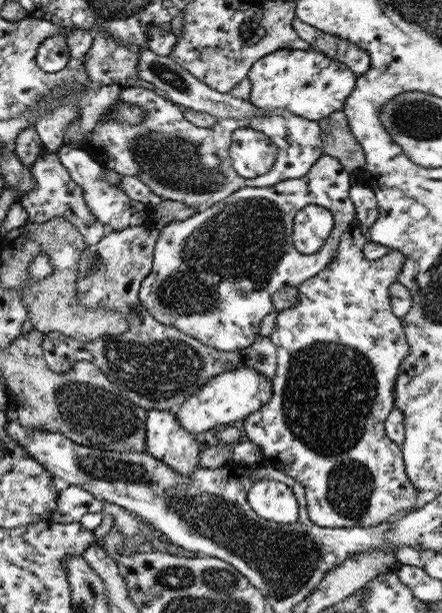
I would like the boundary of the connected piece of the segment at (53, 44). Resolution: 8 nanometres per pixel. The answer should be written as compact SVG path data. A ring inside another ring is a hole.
M64 34L45 39L36 51L38 67L48 74L56 73L66 67L69 60L69 46Z

